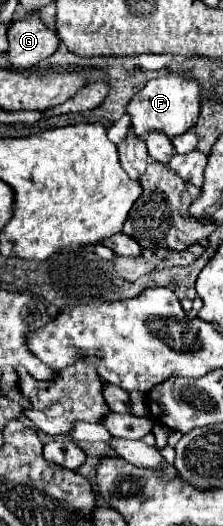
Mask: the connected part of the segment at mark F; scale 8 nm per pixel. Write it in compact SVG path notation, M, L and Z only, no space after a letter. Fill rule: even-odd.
M168 73L156 79L150 79L144 89L140 89L132 101L126 107L126 113L130 115L130 127L132 133L142 137L146 131L160 131L166 137L176 137L192 129L198 121L200 113L200 87L196 81L186 79L178 73Z

